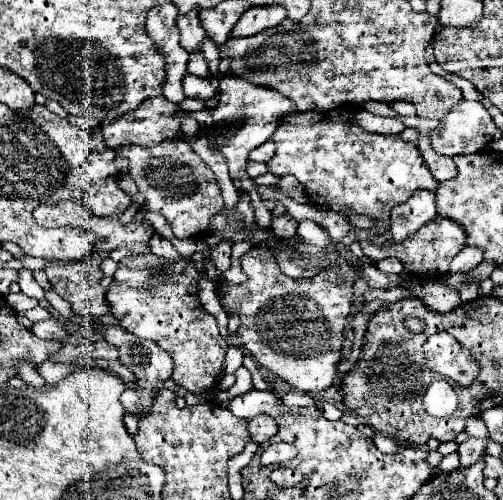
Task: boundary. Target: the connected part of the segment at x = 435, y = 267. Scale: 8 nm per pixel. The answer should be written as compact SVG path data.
M435 216L431 222L427 222L427 226L421 226L419 232L411 234L411 238L405 238L403 244L395 244L391 240L387 240L385 244L375 244L375 242L371 242L367 238L367 240L363 240L363 252L365 252L365 256L369 256L373 260L381 260L381 258L393 256L405 266L405 272L413 274L413 276L419 276L419 274L445 276L445 274L449 274L451 260L465 246L465 238L467 238L467 232L457 222L451 222L449 218Z

